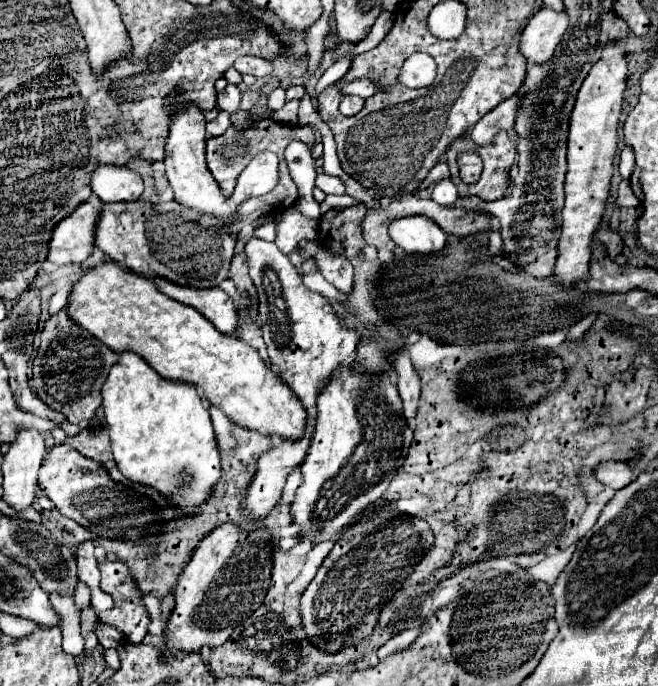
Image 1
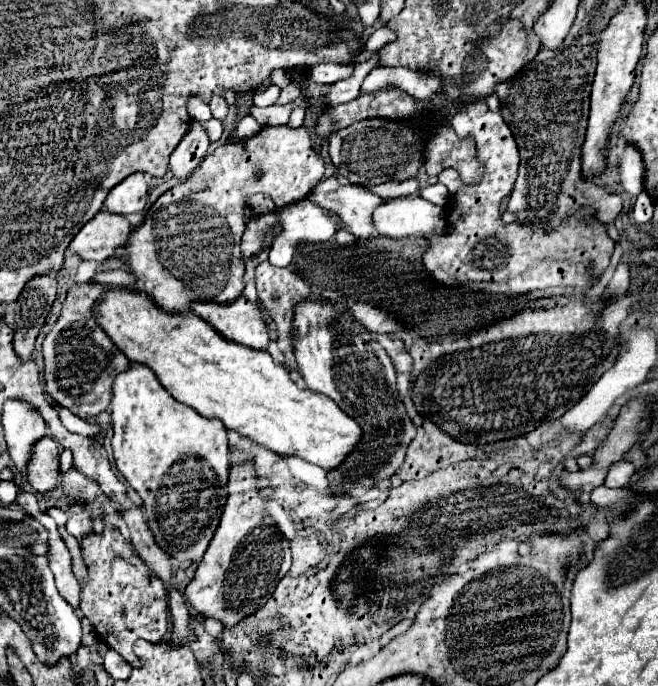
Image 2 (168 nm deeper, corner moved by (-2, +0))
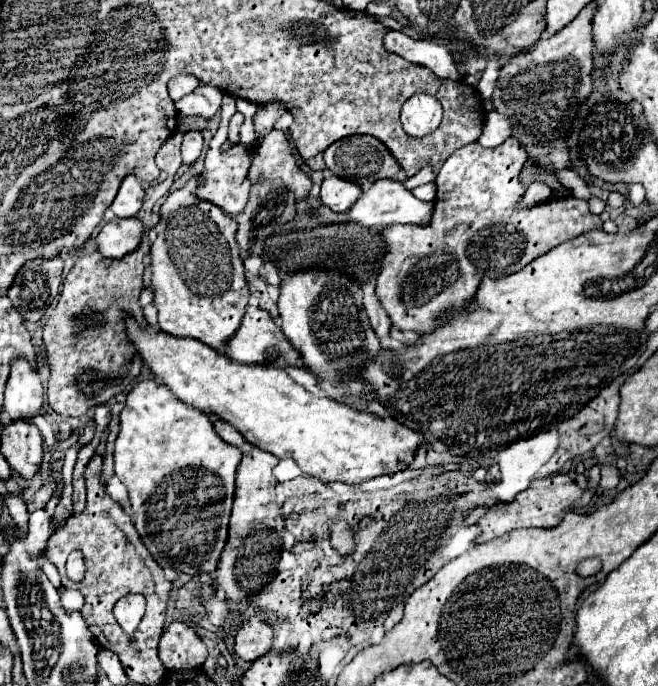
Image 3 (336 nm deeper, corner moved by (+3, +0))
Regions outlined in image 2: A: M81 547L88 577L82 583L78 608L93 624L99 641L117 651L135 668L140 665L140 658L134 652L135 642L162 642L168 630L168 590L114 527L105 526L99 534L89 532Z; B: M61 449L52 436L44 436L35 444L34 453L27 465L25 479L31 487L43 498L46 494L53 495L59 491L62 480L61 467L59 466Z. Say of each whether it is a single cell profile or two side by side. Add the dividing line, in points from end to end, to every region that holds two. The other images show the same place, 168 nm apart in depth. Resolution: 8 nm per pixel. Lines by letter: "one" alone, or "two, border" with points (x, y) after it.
A: one
B: one

